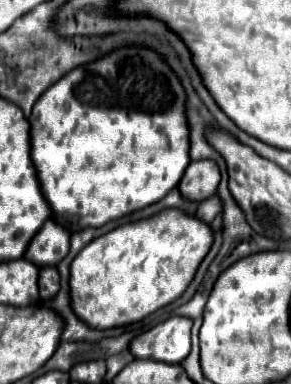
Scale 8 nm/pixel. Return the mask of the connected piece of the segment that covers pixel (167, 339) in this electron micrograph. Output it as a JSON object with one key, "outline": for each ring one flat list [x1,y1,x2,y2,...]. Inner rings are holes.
{"outline":[[169,317,131,341,131,353,139,359,181,363,191,351,191,321]]}

